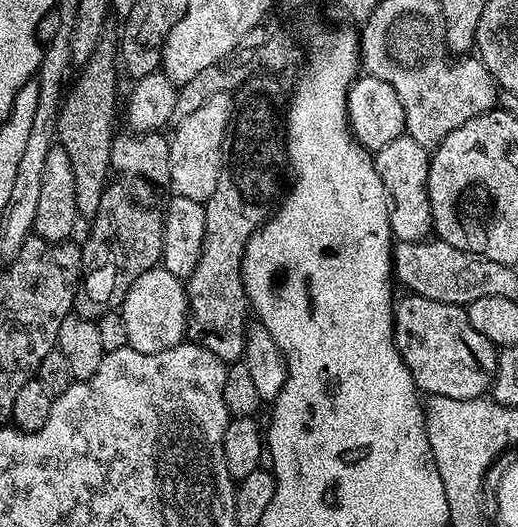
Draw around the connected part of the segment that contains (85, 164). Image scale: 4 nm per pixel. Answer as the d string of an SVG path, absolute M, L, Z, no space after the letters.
M110 38L100 40L97 50L89 62L82 64L80 72L83 73L76 78L75 85L66 89L55 135L58 147L69 154L69 162L73 166L73 186L77 186L77 210L80 217L94 218L113 172L111 147L117 135L115 106L121 102L118 100L120 73L117 71L116 41Z

